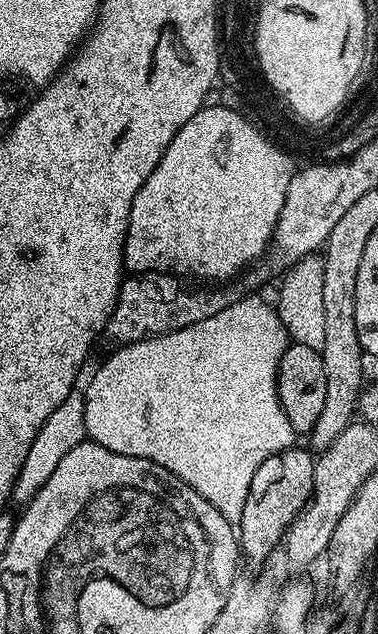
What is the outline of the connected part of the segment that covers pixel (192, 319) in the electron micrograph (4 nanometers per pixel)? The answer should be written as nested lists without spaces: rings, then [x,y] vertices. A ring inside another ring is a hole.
[[[156,271],[125,277],[115,307],[105,326],[107,338],[119,345],[141,342],[144,338],[201,323],[202,320],[209,319],[224,309],[226,300],[220,295],[206,290],[192,292],[181,283],[183,284],[183,281],[177,275]]]

